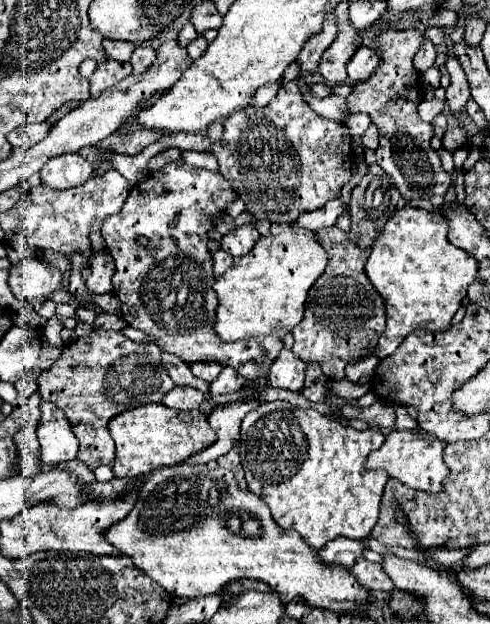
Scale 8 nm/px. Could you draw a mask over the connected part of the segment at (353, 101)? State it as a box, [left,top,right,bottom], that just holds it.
[347,27,451,201]

